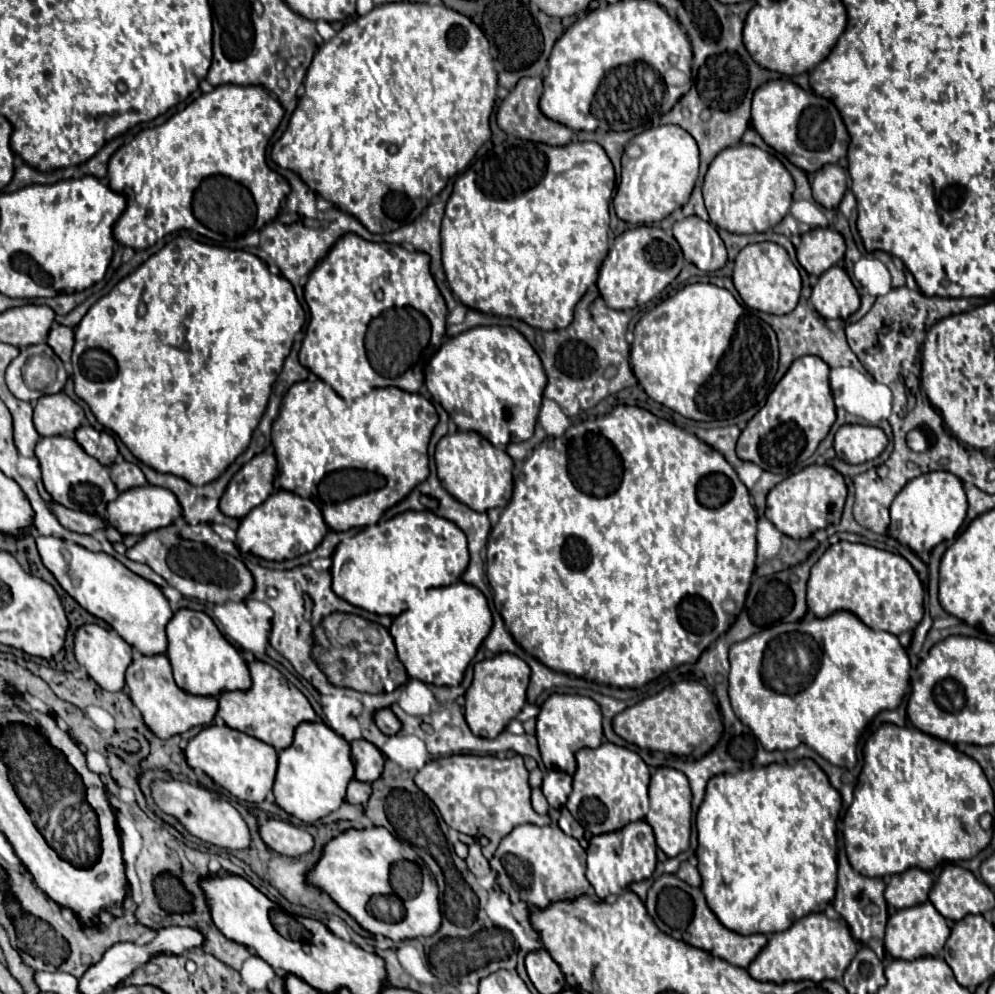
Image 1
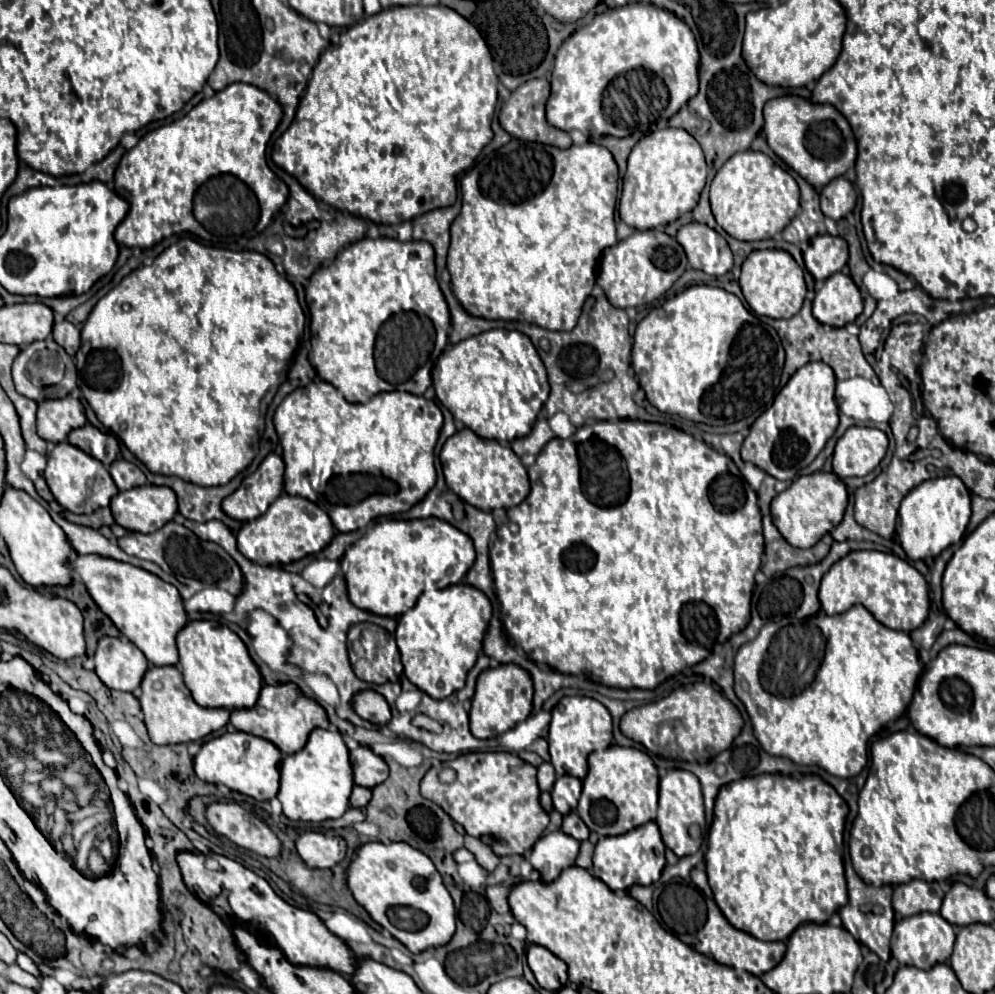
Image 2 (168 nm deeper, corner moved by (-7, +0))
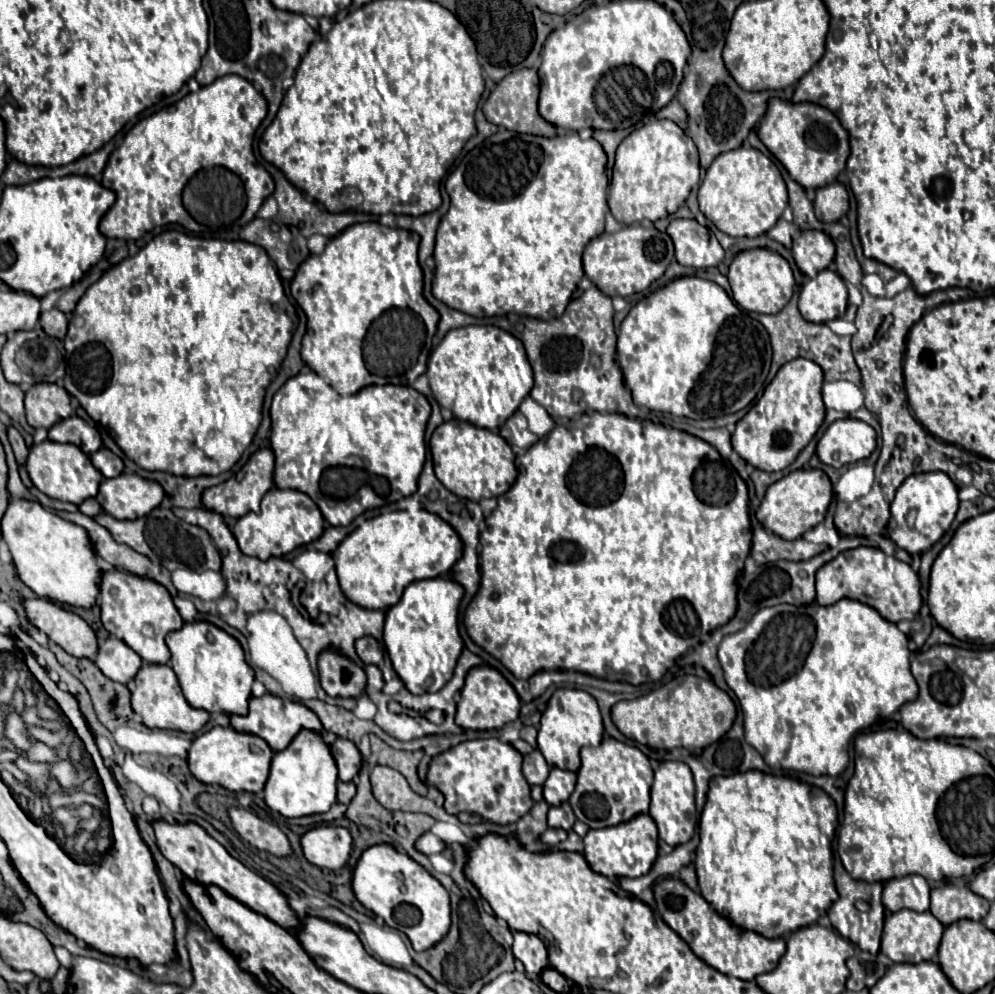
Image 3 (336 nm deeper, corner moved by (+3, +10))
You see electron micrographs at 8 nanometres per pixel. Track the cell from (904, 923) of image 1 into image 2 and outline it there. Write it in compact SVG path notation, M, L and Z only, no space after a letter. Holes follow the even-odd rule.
M922 912L910 918L902 918L894 926L892 934L892 956L902 964L902 966L916 966L920 970L930 970L934 964L946 964L952 946L954 946L954 926L950 926L940 914L930 914Z

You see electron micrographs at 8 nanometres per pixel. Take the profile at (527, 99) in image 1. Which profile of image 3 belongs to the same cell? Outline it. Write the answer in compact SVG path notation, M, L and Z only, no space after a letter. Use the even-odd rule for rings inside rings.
M522 68L520 72L512 72L512 76L506 76L504 80L500 80L500 84L488 96L488 100L482 108L486 120L492 124L498 124L498 126L506 126L508 130L514 130L514 132L538 134L538 136L546 136L546 138L556 136L556 126L552 126L538 114L538 84L540 84L540 80L538 80L538 72L534 68Z

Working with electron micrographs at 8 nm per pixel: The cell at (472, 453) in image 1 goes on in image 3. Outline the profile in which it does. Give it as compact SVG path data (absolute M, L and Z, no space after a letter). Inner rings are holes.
M452 418L450 422L440 424L430 438L430 452L434 458L436 478L456 496L468 500L482 500L502 496L516 482L516 456L508 442L490 430L476 428L464 420Z

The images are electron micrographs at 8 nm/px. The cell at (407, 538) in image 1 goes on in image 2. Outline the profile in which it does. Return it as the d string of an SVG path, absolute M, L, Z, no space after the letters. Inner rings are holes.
M381 517L364 538L346 550L340 564L354 606L378 616L398 618L414 608L424 592L458 584L474 564L474 558L470 538L444 520Z

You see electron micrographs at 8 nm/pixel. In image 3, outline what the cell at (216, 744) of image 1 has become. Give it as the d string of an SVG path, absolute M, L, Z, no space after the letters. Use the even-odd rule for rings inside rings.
M216 726L194 738L188 750L188 768L204 784L220 784L234 792L260 792L268 780L272 748L260 736Z

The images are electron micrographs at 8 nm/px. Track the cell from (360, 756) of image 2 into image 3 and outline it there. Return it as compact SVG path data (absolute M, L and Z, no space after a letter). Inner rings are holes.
M338 738L330 746L330 750L332 750L332 756L338 766L338 778L342 782L350 782L364 766L360 750L356 748L356 744L352 740L346 740L346 738Z

